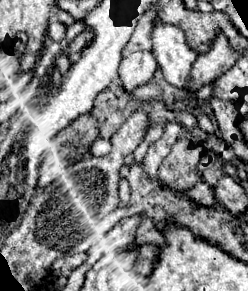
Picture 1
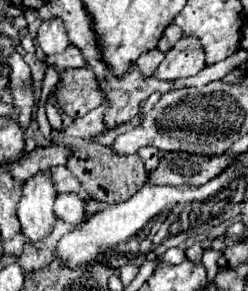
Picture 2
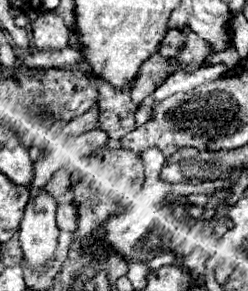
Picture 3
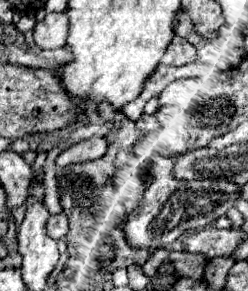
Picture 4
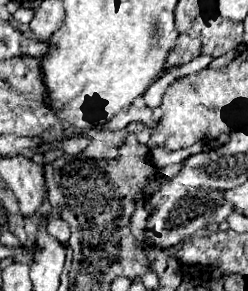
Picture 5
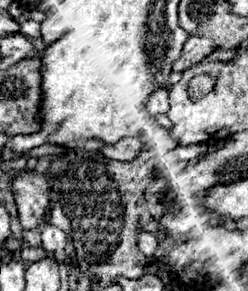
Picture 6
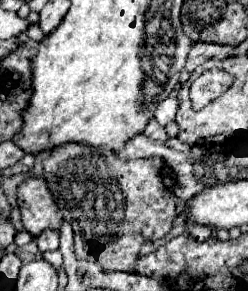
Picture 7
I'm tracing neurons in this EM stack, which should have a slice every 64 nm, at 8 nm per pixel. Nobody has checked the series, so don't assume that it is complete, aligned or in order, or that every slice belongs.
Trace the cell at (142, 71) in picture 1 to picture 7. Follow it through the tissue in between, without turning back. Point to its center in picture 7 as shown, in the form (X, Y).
(49, 241)

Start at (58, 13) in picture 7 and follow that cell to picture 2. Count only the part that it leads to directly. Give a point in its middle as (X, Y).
(54, 40)

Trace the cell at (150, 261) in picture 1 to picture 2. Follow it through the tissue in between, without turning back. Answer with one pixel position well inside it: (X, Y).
(170, 36)

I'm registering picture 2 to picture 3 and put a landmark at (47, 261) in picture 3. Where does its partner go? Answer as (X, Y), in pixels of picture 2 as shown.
(47, 257)

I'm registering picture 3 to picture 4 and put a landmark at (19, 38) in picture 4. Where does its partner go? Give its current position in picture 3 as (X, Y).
(15, 34)

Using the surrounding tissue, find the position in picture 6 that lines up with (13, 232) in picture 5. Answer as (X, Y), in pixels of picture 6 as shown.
(8, 235)

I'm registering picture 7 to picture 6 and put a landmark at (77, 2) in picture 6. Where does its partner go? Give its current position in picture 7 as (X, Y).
(80, 5)

